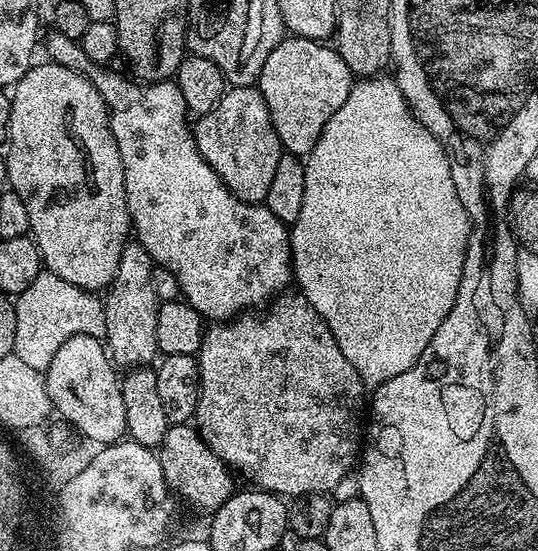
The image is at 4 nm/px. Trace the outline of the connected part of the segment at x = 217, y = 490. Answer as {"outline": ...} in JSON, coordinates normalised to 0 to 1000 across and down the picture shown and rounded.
{"outline":[[[318,771],[296,813],[303,866],[316,891],[338,915],[353,913],[366,927],[394,931],[431,902],[435,857],[374,799],[374,786],[359,771]]]}

